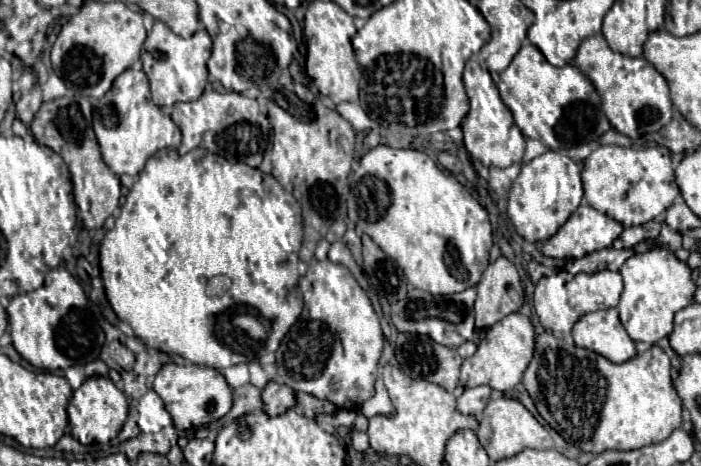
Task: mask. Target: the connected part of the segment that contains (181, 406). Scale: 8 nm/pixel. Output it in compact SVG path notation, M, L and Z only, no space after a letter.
M166 363L152 385L158 395L162 395L164 407L172 417L172 423L178 431L186 431L190 427L202 427L224 417L232 407L232 391L218 369L204 365L176 365Z

